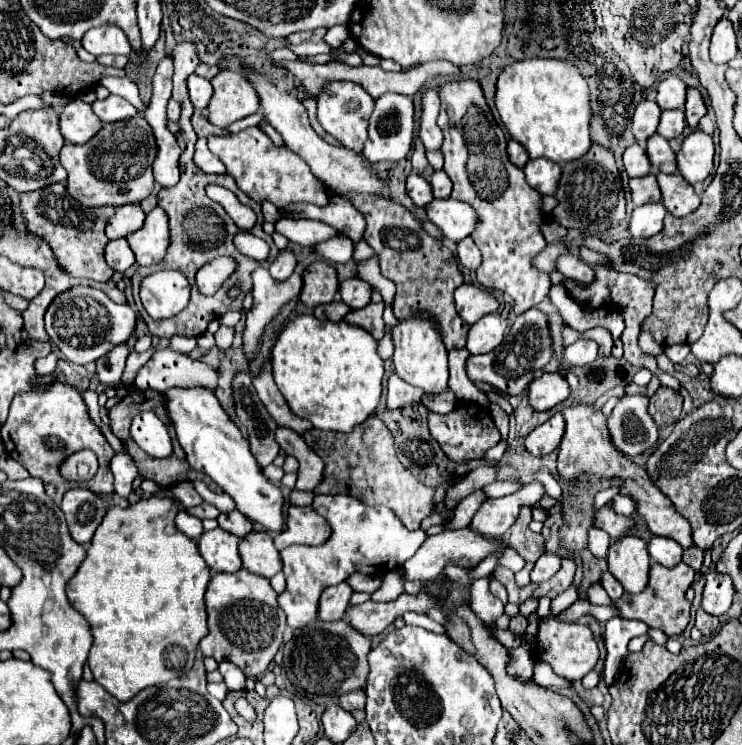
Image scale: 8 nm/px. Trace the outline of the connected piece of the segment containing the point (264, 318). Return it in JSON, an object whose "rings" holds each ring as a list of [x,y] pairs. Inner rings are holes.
{"rings":[[[260,267],[252,273],[252,283],[254,283],[252,287],[254,305],[246,313],[246,331],[244,331],[244,353],[248,357],[254,357],[254,353],[258,351],[266,323],[270,323],[278,315],[282,305],[300,295],[302,277],[294,273],[284,283],[276,283],[268,269]]]}

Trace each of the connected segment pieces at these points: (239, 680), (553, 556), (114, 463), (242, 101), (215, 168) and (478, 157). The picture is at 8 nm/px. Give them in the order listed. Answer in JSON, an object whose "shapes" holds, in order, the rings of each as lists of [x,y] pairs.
{"shapes":[[[[222,663],[220,667],[218,667],[218,671],[222,673],[222,677],[224,677],[224,683],[226,683],[226,687],[232,691],[236,691],[236,689],[244,689],[244,681],[246,681],[246,677],[244,677],[244,673],[236,667],[236,665],[232,665],[232,663]]],[[[552,551],[544,553],[544,555],[536,561],[536,565],[534,565],[534,569],[532,569],[532,581],[534,581],[534,583],[548,581],[550,577],[556,575],[556,571],[560,569],[560,563],[562,563],[562,557],[560,557],[558,553],[552,553]]],[[[116,453],[110,461],[110,469],[114,473],[114,491],[120,497],[128,497],[132,493],[132,483],[138,477],[138,467],[128,453]]],[[[222,69],[214,79],[214,97],[208,105],[208,121],[216,127],[228,127],[238,119],[244,119],[258,111],[260,99],[256,89],[244,79],[240,71]]],[[[206,139],[196,141],[196,153],[194,153],[194,163],[204,169],[206,173],[226,173],[226,167],[216,159],[216,155],[210,153]]],[[[446,79],[438,87],[438,95],[442,101],[438,123],[440,123],[440,129],[444,131],[444,143],[442,143],[444,171],[448,173],[448,177],[452,179],[453,183],[450,196],[458,201],[470,203],[472,207],[476,207],[476,211],[480,215],[478,227],[472,233],[474,243],[482,251],[482,263],[476,271],[476,279],[486,289],[500,289],[500,291],[508,293],[514,299],[514,313],[520,315],[526,309],[538,305],[542,299],[546,299],[548,291],[552,287],[550,275],[538,271],[532,265],[534,257],[546,247],[546,239],[540,231],[540,225],[548,219],[548,213],[542,209],[542,195],[536,189],[528,187],[522,169],[516,169],[508,161],[508,153],[506,153],[508,137],[494,121],[494,115],[486,103],[482,87],[476,79]]]]}

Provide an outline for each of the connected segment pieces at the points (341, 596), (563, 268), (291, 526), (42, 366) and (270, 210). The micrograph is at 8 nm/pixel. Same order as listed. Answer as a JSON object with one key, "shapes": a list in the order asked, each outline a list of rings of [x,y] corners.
{"shapes":[[[[340,583],[340,585],[334,585],[334,587],[326,587],[324,593],[320,595],[318,619],[320,621],[338,621],[338,619],[342,619],[352,593],[354,591],[350,589],[348,583]]],[[[562,255],[558,259],[558,271],[564,273],[566,277],[584,281],[584,283],[592,283],[592,279],[596,277],[594,269],[590,265],[586,265],[578,255]]],[[[296,507],[288,509],[286,529],[274,539],[278,551],[292,543],[304,545],[322,545],[328,541],[332,529],[324,517],[320,517],[312,507]]],[[[50,353],[48,357],[44,357],[44,359],[38,359],[36,363],[34,363],[34,367],[36,367],[36,371],[42,375],[42,373],[50,373],[54,367],[56,367],[56,361],[58,361],[58,357],[54,355],[54,353]]],[[[264,200],[261,206],[263,217],[266,222],[275,223],[280,219],[278,209],[271,202]]]]}

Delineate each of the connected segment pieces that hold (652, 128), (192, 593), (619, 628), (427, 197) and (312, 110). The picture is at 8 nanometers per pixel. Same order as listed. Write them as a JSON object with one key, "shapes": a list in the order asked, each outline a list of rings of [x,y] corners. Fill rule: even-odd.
{"shapes":[[[[642,101],[636,107],[634,119],[632,119],[632,131],[634,131],[634,137],[636,137],[638,145],[644,147],[646,139],[656,133],[658,121],[660,121],[660,113],[662,111],[654,101]]],[[[164,495],[144,497],[126,509],[110,507],[92,537],[88,555],[80,565],[80,571],[66,585],[72,607],[80,611],[92,627],[94,643],[88,653],[88,665],[94,673],[94,681],[120,701],[132,699],[132,695],[136,695],[144,687],[168,683],[184,671],[190,671],[196,647],[200,639],[208,633],[204,593],[210,581],[210,571],[204,559],[200,559],[196,541],[180,531],[174,531],[174,517],[178,515],[178,511],[178,503]],[[140,547],[152,549],[152,561],[142,563],[142,569],[138,569],[138,563],[134,561],[134,553]]],[[[613,617],[605,624],[605,647],[608,651],[606,663],[604,663],[604,683],[610,687],[618,677],[622,669],[622,661],[628,653],[626,645],[630,639],[646,635],[648,626],[643,621],[636,619],[623,619]]],[[[412,173],[412,175],[408,177],[408,181],[406,181],[406,189],[408,189],[410,199],[412,199],[414,205],[418,205],[418,207],[426,207],[426,205],[434,199],[430,183],[428,183],[424,177],[416,175],[416,173]]],[[[306,97],[306,99],[304,99],[304,105],[306,105],[306,109],[308,109],[310,123],[312,123],[314,131],[316,131],[316,133],[318,133],[318,131],[322,131],[320,123],[318,123],[318,119],[316,119],[316,99],[314,99],[314,97]]]]}

